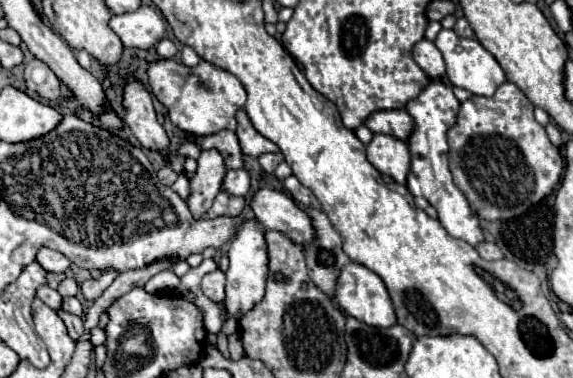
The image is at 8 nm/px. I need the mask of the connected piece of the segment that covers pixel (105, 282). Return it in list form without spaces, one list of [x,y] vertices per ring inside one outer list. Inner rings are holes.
[[[107,269],[103,273],[101,279],[89,279],[89,281],[83,281],[81,285],[81,293],[87,301],[95,301],[107,287],[109,287],[109,281],[113,281],[117,277],[117,273],[113,273],[113,269]]]

